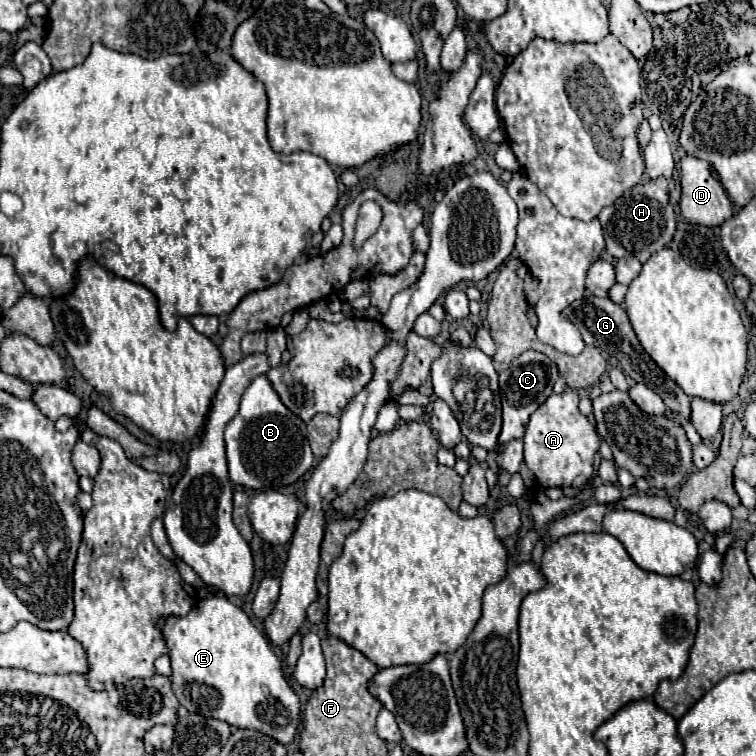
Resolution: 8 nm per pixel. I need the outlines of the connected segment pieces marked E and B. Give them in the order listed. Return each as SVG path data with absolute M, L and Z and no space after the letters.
M226 596L200 600L186 616L164 616L158 630L172 662L172 690L188 710L224 720L236 728L256 728L290 744L300 728L300 698L282 674L278 656L250 622L248 614Z
M258 376L246 388L238 414L226 426L224 442L230 480L252 490L288 486L314 464L306 438L306 424L280 402L266 376Z

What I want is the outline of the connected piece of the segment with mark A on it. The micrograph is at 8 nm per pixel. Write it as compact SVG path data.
M566 388L562 394L548 396L546 402L530 416L524 434L524 462L534 472L542 488L580 488L594 476L594 456L598 446L600 438L594 424L578 410L578 392Z

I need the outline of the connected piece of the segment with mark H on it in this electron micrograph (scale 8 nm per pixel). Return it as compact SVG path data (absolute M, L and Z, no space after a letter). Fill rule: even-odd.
M642 180L638 186L626 190L614 204L606 206L598 220L604 228L606 252L612 258L634 256L642 264L658 250L670 246L676 232L676 212L668 198L668 182Z

